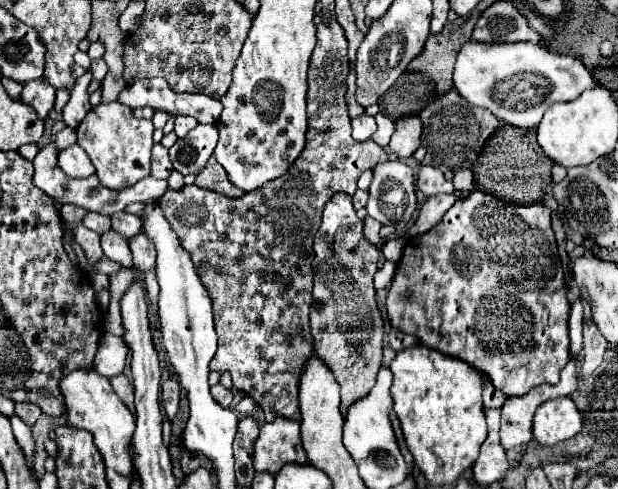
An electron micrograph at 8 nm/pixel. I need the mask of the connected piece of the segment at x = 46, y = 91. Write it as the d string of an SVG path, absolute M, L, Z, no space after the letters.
M38 77L38 79L32 79L28 83L24 83L24 89L22 89L22 95L20 95L20 101L34 107L42 119L48 117L50 109L54 107L54 99L56 99L56 89L48 83L46 77Z

